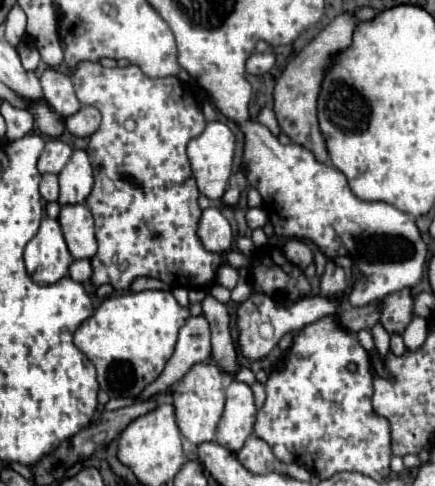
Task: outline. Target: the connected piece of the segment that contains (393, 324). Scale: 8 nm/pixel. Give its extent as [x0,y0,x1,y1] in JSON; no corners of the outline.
[379,289,413,335]

